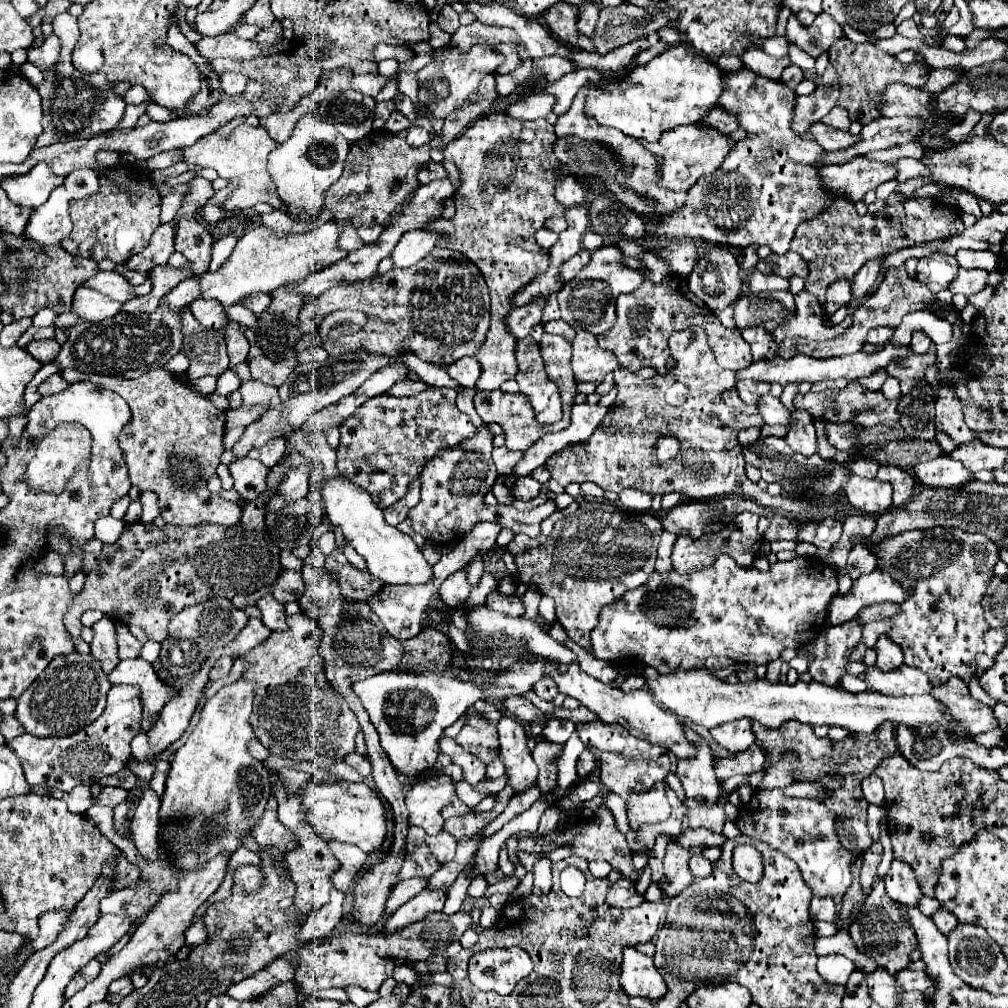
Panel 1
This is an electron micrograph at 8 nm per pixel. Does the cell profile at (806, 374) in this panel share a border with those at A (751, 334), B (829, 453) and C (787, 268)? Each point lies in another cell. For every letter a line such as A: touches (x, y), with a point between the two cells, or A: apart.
A: touches (764, 359)
B: apart
C: apart

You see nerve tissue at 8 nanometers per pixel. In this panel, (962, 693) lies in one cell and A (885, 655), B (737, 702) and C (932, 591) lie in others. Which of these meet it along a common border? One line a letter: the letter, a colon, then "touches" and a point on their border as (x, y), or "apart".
A: apart
B: touches (951, 714)
C: touches (949, 679)

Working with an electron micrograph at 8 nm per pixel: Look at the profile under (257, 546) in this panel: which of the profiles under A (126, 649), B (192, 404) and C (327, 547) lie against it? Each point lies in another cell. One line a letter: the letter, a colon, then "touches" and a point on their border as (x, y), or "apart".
A: touches (123, 623)
B: touches (208, 523)
C: apart

